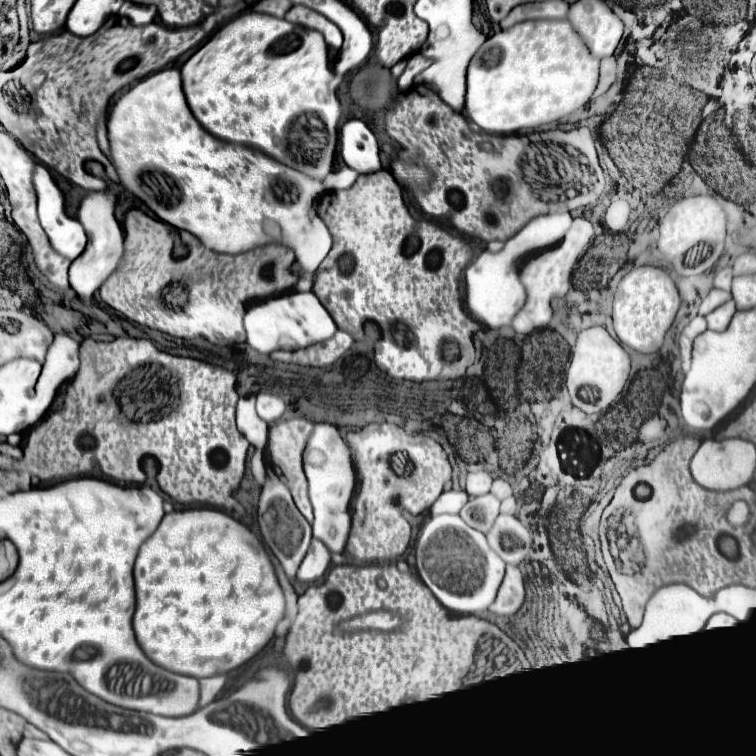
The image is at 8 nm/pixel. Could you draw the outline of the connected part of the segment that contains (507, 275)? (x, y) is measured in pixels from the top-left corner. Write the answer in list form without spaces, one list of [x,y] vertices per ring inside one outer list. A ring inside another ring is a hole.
[[[554,212],[554,214],[538,216],[538,218],[530,220],[516,236],[506,240],[502,250],[498,250],[498,252],[484,250],[480,256],[476,256],[464,272],[464,276],[466,276],[466,308],[468,308],[470,316],[486,328],[510,326],[514,316],[526,304],[526,288],[520,280],[522,260],[534,252],[556,246],[564,238],[570,224],[572,224],[572,216],[568,212]]]

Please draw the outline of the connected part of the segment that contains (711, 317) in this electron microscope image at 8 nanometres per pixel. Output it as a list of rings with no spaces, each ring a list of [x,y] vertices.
[[[728,300],[728,302],[722,304],[722,306],[718,306],[714,312],[710,312],[710,314],[706,316],[708,328],[710,328],[710,330],[716,330],[716,332],[726,330],[728,324],[730,324],[730,320],[732,320],[732,316],[734,316],[734,312],[736,312],[736,306],[734,306],[732,300]]]

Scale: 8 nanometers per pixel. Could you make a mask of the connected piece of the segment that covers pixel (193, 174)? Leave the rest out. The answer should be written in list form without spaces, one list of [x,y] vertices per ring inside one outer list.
[[[160,70],[124,92],[108,116],[110,152],[120,176],[120,184],[160,216],[166,224],[194,234],[206,248],[224,254],[242,254],[258,246],[280,244],[290,248],[302,268],[302,280],[296,290],[310,290],[314,272],[332,248],[332,236],[318,214],[318,200],[326,192],[322,180],[300,174],[270,156],[246,148],[242,144],[228,144],[206,132],[192,116],[178,70]]]

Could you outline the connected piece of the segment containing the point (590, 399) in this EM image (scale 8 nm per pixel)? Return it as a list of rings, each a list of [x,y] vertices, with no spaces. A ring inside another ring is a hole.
[[[590,328],[584,334],[582,332],[578,334],[576,346],[572,348],[570,354],[570,396],[574,406],[584,410],[586,414],[604,412],[620,396],[628,378],[630,378],[630,356],[620,346],[620,342],[616,342],[604,328]]]

